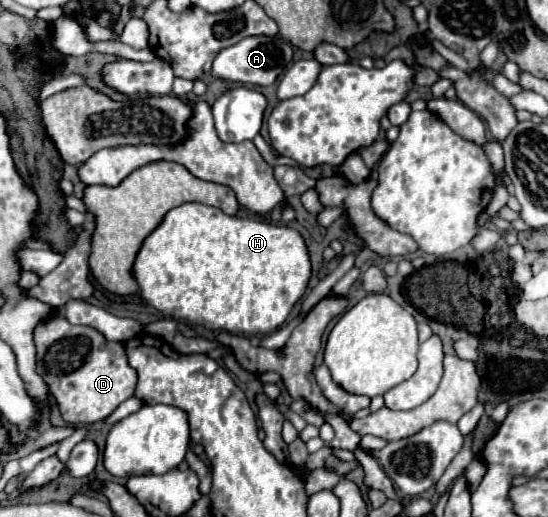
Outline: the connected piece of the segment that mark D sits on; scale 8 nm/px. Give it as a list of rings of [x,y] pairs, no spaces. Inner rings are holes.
[[[63,317],[43,319],[35,331],[37,373],[55,397],[61,417],[69,425],[87,425],[103,421],[119,403],[133,397],[137,373],[127,363],[125,347],[105,339],[99,331],[85,325],[71,325]]]

